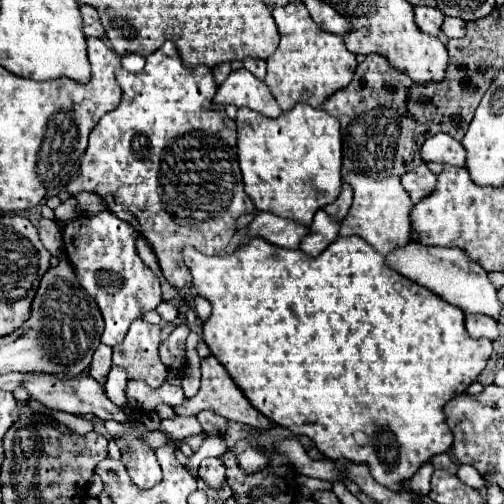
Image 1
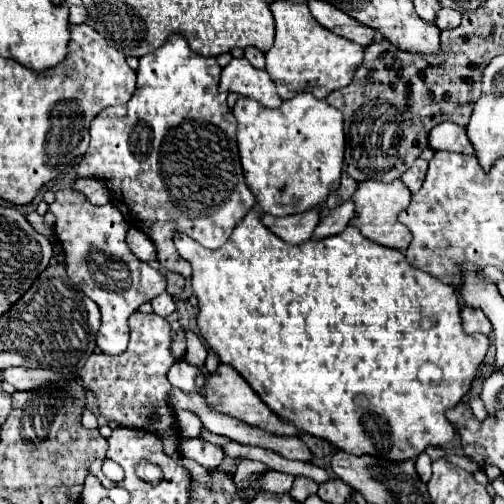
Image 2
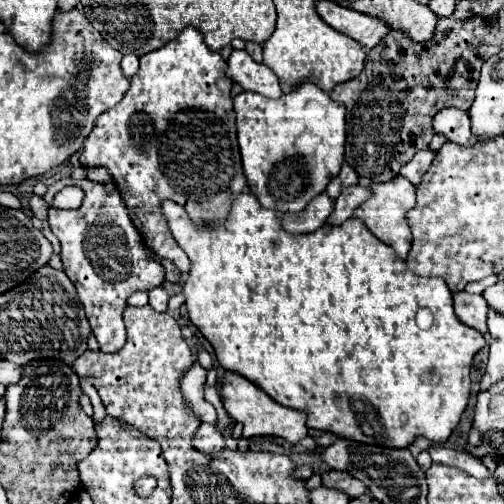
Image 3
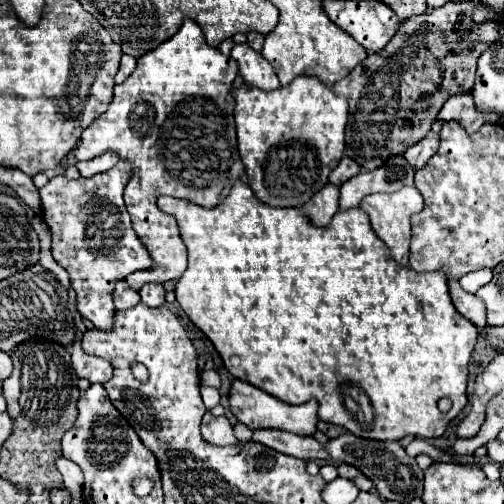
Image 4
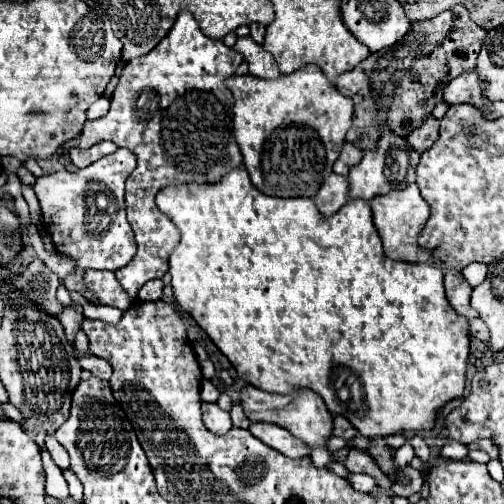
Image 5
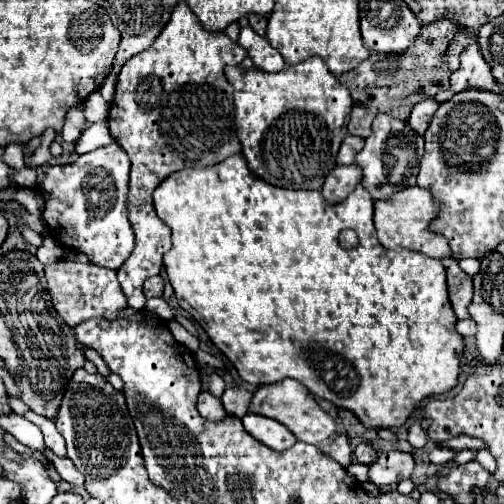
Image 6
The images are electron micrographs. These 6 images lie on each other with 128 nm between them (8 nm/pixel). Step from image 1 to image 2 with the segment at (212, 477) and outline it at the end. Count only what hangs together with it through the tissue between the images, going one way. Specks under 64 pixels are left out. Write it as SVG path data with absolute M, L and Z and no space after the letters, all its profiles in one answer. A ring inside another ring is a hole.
M196 436L196 438L186 438L180 442L180 452L192 460L196 460L198 464L202 464L204 468L218 468L224 452L220 446L206 442L204 438Z

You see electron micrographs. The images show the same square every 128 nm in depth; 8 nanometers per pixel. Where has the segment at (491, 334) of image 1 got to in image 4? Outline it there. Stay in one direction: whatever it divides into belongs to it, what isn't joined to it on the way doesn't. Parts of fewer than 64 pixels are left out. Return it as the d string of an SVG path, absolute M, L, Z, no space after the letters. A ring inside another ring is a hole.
M456 278L448 280L448 288L450 288L450 298L456 306L456 310L468 318L472 324L476 324L478 328L482 328L486 324L486 312L484 312L484 304L480 304L480 300L476 300L474 294L468 294L466 290L462 290L460 282Z

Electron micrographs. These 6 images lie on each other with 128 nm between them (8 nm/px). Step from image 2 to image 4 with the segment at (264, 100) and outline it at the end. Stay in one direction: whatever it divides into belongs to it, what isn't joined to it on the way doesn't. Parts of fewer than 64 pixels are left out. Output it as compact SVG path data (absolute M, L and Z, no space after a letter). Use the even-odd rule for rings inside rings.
M236 44L232 48L230 56L238 62L240 74L242 74L246 84L252 84L252 86L262 88L262 90L280 88L274 66L260 52L252 50L248 44Z

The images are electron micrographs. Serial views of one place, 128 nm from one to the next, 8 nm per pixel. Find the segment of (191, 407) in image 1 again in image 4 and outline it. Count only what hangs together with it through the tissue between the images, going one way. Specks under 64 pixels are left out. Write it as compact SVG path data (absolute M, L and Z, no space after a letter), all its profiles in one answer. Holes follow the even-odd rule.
M234 380L232 388L230 388L230 410L236 416L236 420L246 424L250 430L278 428L278 430L288 430L288 432L300 434L300 436L314 436L314 432L318 430L316 428L316 424L318 424L318 402L316 400L308 400L298 406L288 404L242 380Z

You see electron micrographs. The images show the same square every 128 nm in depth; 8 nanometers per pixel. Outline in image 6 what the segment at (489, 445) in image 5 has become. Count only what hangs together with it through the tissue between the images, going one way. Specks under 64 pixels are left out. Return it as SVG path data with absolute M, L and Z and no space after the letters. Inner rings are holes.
M458 436L458 438L450 438L438 444L440 448L452 448L452 450L478 450L478 448L486 448L486 444L482 440L476 438L468 438L468 436Z

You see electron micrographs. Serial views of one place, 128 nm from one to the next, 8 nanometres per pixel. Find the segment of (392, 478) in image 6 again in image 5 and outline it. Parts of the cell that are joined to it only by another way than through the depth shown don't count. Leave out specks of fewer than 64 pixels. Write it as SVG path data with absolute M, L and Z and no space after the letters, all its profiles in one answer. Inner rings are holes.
M406 442L402 448L398 448L398 450L394 452L392 468L394 468L394 470L402 470L402 468L406 468L406 466L410 464L412 458L414 458L414 450L412 450L412 446ZM352 474L350 478L348 478L348 482L356 488L356 490L360 490L360 492L374 492L378 486L376 486L376 480L372 478L372 476L368 476L368 474Z

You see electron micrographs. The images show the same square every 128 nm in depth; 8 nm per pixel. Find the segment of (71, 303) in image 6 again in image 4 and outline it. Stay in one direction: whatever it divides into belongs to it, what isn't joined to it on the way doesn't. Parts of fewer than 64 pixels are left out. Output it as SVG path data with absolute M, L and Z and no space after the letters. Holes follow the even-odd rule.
M124 280L116 282L112 298L114 298L116 310L126 310L126 308L132 308L132 306L136 306L140 302L140 294L136 290L128 288L128 284ZM78 338L70 344L70 354L72 354L72 368L80 378L88 378L92 384L94 382L104 384L108 378L112 378L112 364L104 358L86 354Z

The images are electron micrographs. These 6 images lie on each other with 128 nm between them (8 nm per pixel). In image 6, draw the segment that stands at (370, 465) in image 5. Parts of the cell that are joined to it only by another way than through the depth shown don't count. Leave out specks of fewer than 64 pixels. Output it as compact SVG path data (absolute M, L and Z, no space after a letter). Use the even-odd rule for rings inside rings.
M360 442L360 444L354 448L354 456L356 456L356 460L362 462L362 464L372 464L372 462L376 462L378 452L376 452L368 442Z

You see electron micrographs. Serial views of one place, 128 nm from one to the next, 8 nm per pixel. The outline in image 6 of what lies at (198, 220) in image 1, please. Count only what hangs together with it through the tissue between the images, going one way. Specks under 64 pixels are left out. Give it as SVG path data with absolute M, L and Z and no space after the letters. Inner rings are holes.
M178 2L168 24L158 34L158 38L146 48L144 52L126 60L118 74L116 82L116 96L110 106L108 126L112 138L124 148L130 156L132 170L130 170L130 222L136 234L136 246L128 260L118 268L118 282L122 284L124 294L128 296L128 304L132 308L144 308L146 296L142 294L142 284L146 278L156 276L162 268L162 256L170 250L170 230L168 226L158 220L156 210L152 206L152 192L154 188L172 172L180 168L196 168L196 166L210 166L224 160L230 154L240 152L240 142L236 136L234 126L234 100L232 100L232 86L224 76L226 64L240 64L248 52L232 42L224 32L208 32L200 26L198 18L192 10Z

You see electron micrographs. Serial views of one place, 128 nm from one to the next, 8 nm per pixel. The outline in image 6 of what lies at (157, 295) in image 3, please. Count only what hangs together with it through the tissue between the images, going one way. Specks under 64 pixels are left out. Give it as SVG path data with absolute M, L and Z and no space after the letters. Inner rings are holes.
M160 276L148 278L148 280L144 282L144 296L146 296L146 298L150 298L150 296L162 296L162 286L164 286L164 282L162 282Z

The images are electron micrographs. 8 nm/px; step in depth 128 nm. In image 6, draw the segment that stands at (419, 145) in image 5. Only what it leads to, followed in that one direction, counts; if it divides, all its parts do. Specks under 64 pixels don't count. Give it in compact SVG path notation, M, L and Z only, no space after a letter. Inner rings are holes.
M426 98L426 100L418 102L418 104L412 108L412 114L410 114L410 118L408 118L408 124L410 124L418 134L424 134L438 106L440 106L440 104L438 104L434 98Z

